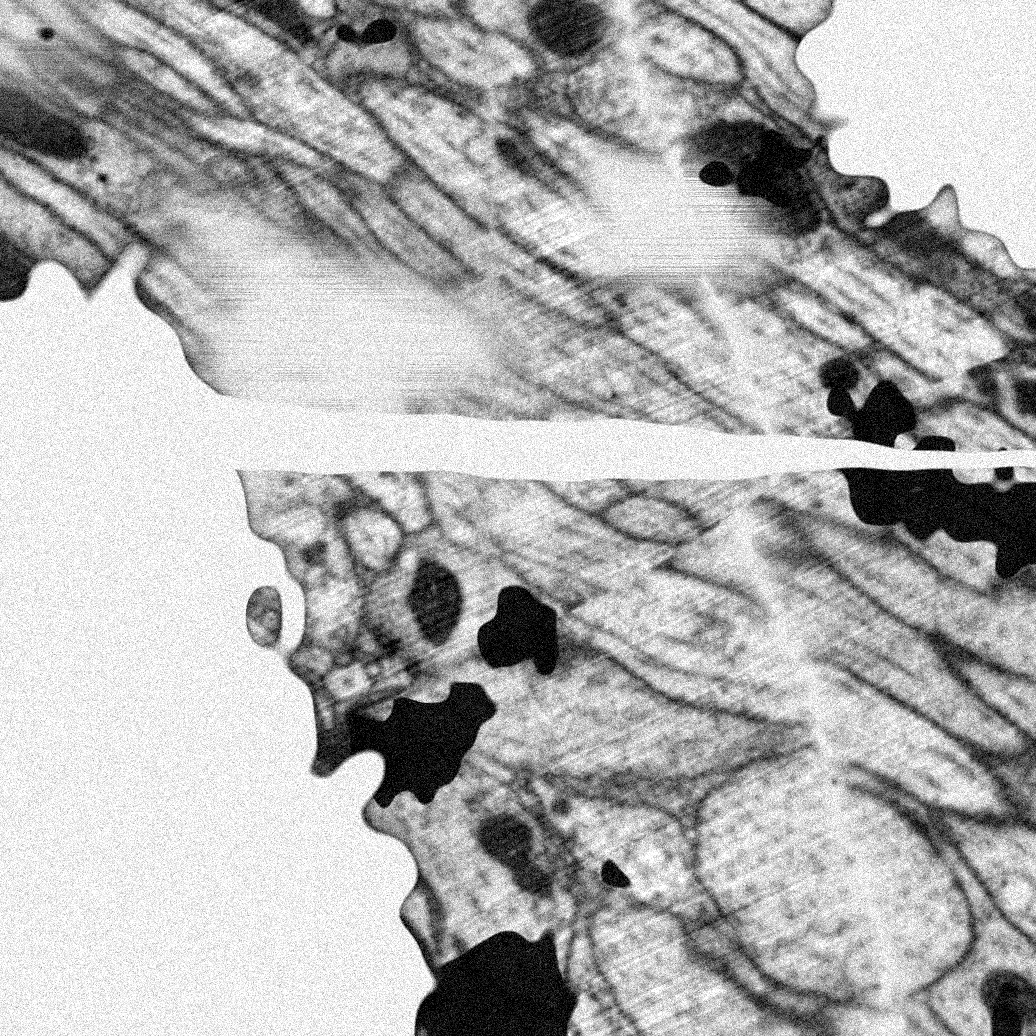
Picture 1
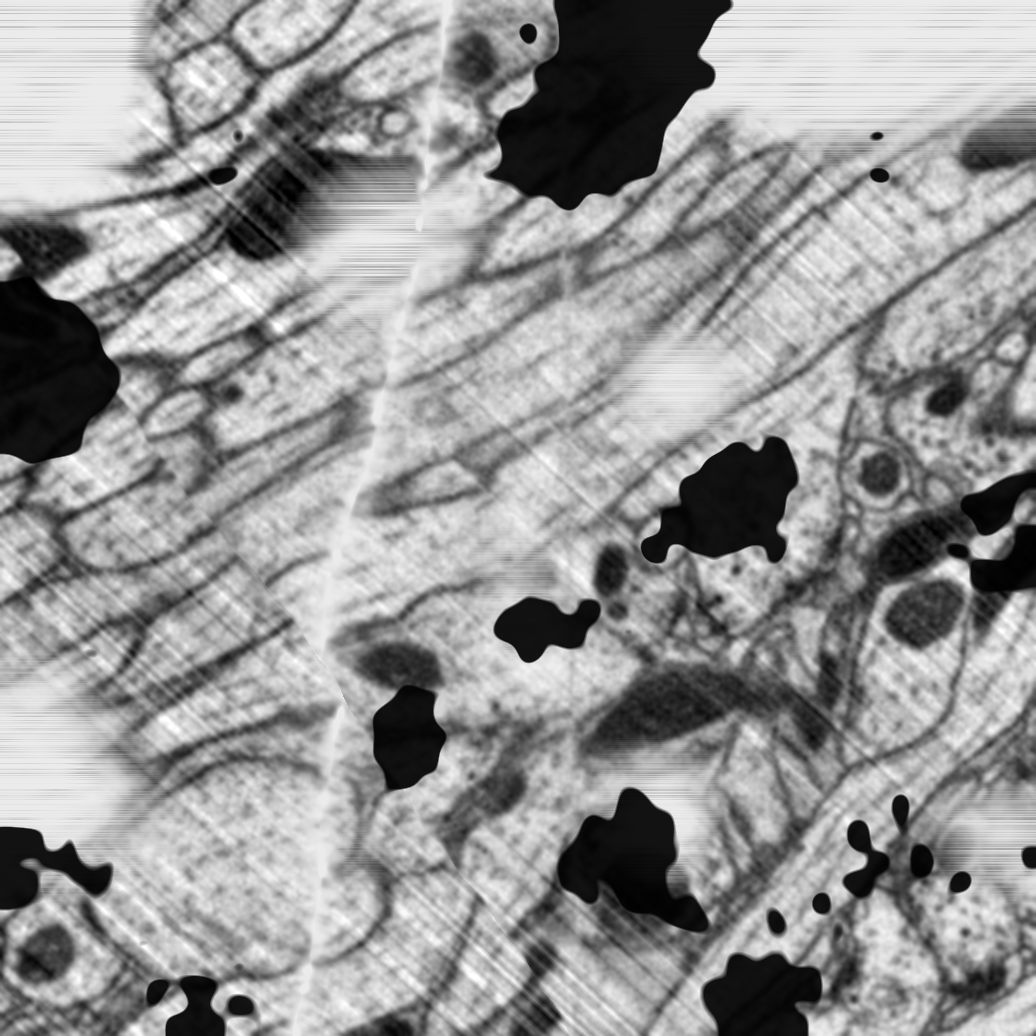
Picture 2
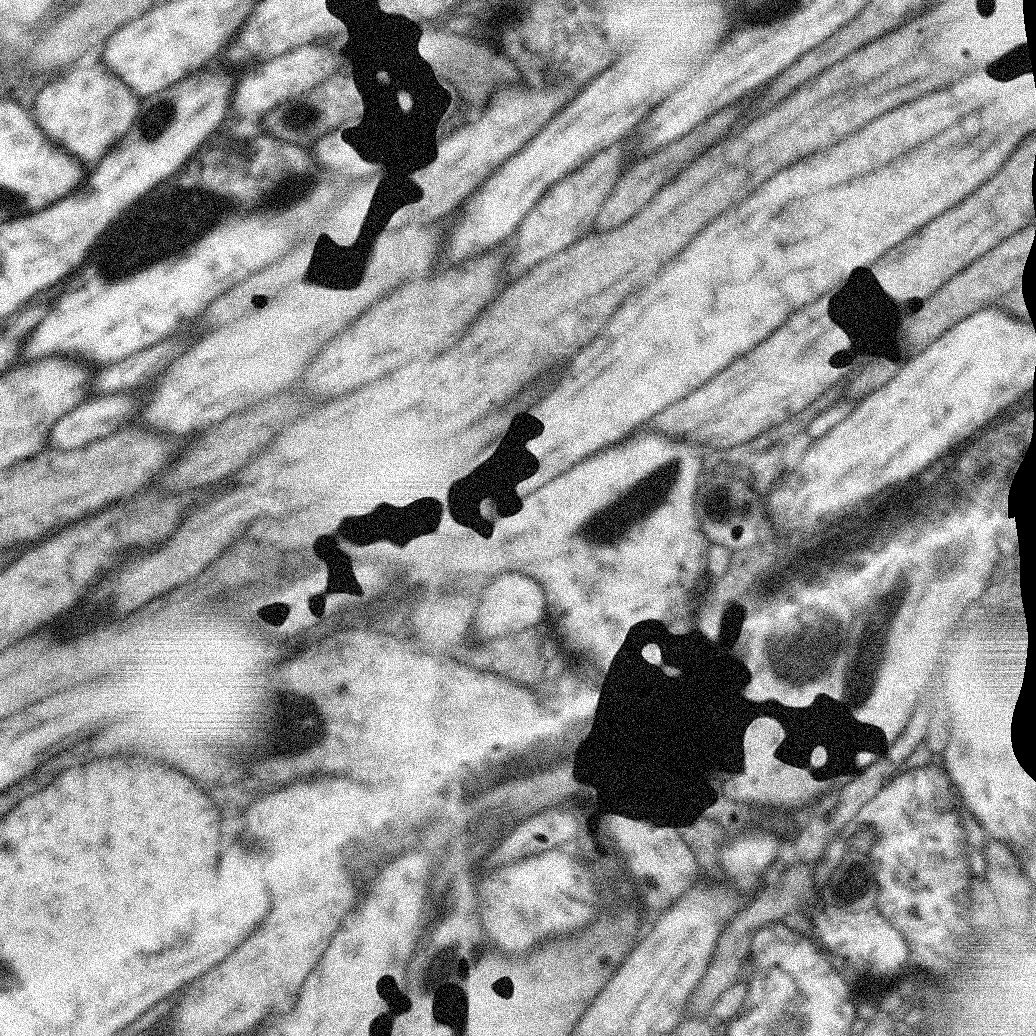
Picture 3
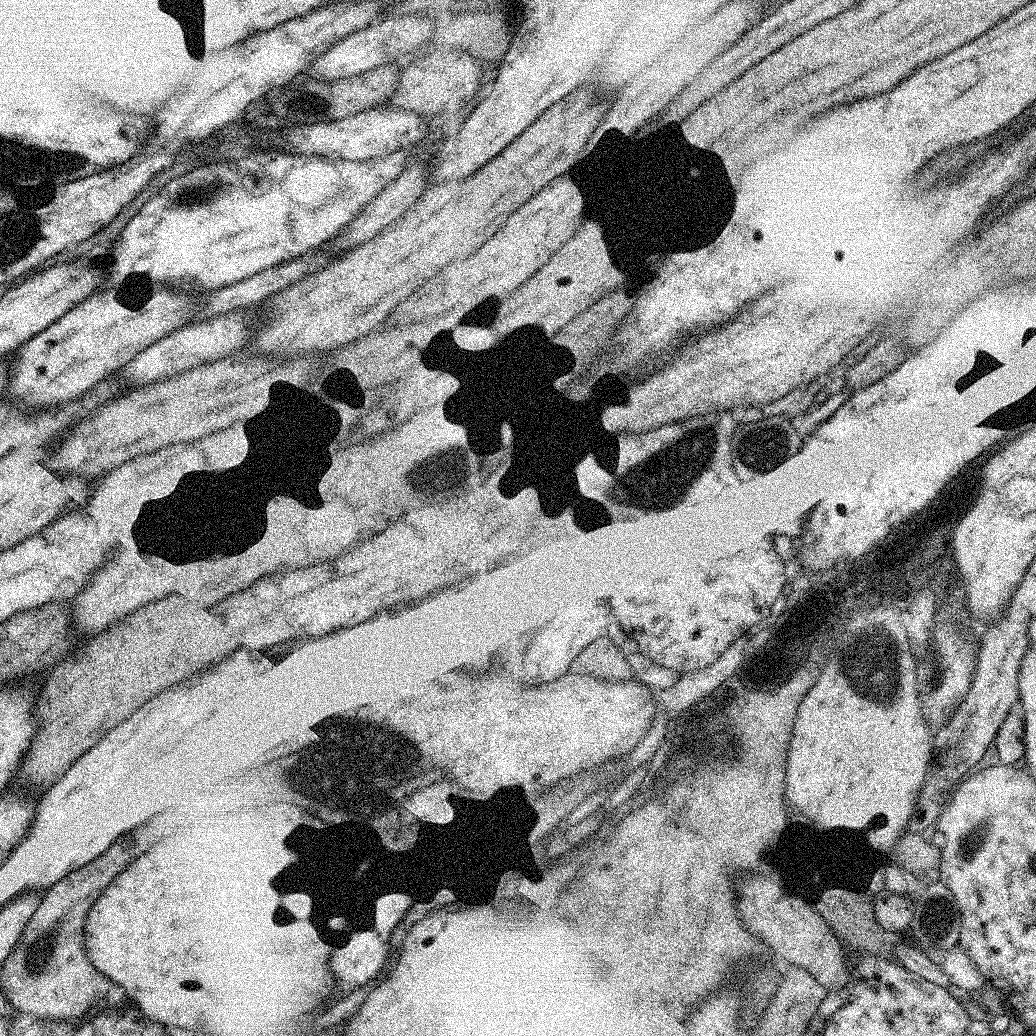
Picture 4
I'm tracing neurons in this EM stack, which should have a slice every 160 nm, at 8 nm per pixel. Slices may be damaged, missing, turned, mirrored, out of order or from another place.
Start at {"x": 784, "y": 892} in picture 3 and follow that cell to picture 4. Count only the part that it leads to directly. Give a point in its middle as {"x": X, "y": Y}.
{"x": 779, "y": 1035}

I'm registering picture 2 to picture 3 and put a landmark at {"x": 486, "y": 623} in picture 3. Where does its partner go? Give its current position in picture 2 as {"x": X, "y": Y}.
{"x": 622, "y": 576}

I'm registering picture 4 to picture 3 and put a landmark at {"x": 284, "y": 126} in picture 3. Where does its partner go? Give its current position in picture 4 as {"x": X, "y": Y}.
{"x": 321, "y": 111}

